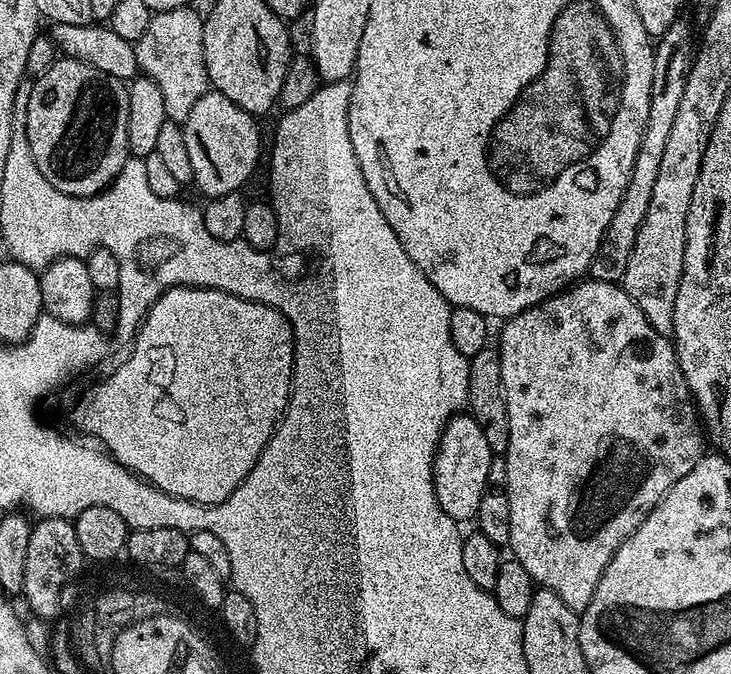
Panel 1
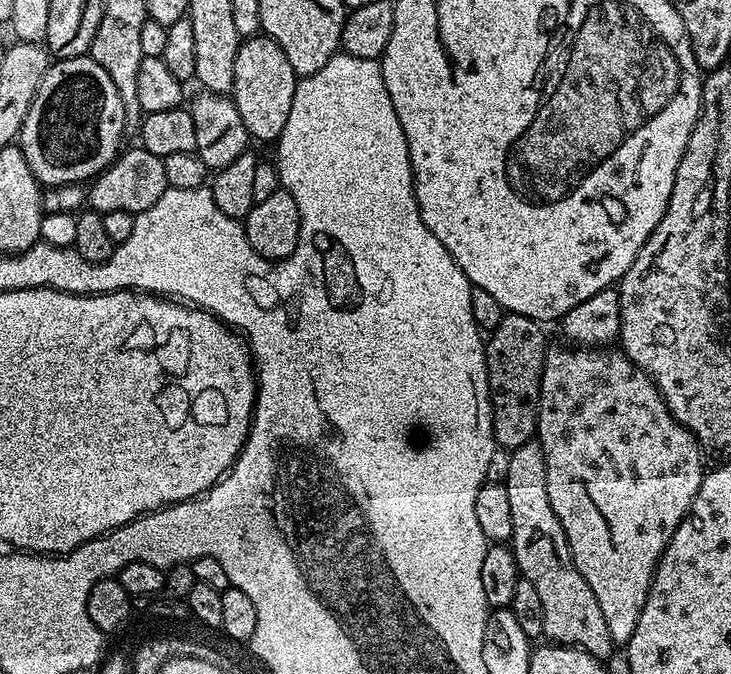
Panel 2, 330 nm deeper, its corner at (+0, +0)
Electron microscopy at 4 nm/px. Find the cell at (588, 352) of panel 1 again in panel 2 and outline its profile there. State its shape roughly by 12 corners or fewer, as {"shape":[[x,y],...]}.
{"shape":[[623,351],[545,355],[546,494],[613,645],[705,457]]}

